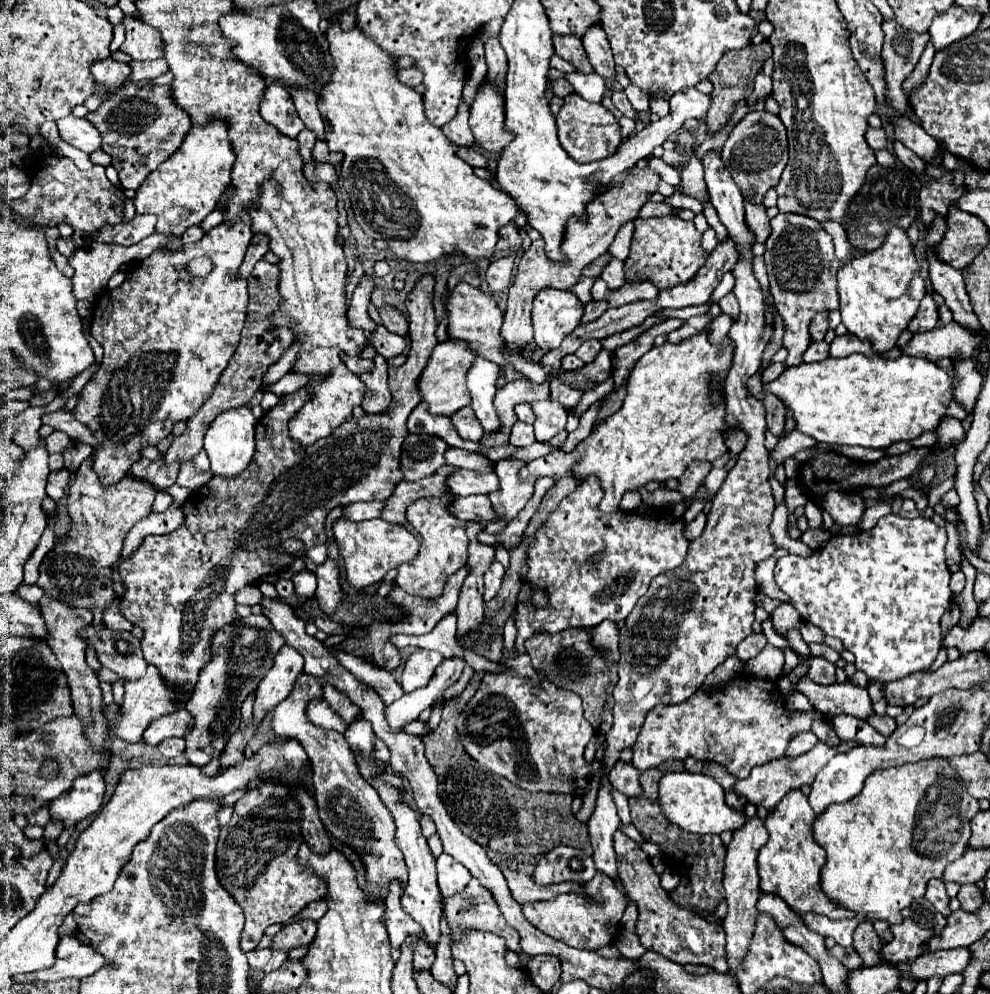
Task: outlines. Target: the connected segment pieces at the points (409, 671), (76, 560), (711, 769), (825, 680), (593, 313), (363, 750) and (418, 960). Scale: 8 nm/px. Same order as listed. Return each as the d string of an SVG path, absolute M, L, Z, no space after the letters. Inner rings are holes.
M417 649L415 653L409 655L409 659L403 665L403 675L401 675L401 687L405 693L411 693L431 679L431 673L435 667L443 661L443 655L437 651L429 649Z
M87 459L75 475L75 481L69 489L67 509L71 517L71 529L65 541L57 541L57 545L45 555L39 567L37 587L51 599L63 601L71 607L85 609L107 609L115 599L113 589L113 565L121 557L123 539L129 529L151 515L151 507L155 501L155 489L147 485L147 481L135 481L127 475L119 485L103 489L95 471L91 469L91 459Z
M705 763L703 765L703 773L713 777L725 791L731 789L731 785L735 785L735 777L731 777L731 773L727 773L727 769L723 769L723 765L715 765L715 763Z
M811 657L811 665L807 671L809 679L819 685L835 683L835 665L829 663L825 657Z
M592 301L584 306L581 323L587 323L600 317L607 309L606 301Z
M359 719L359 721L349 723L347 729L345 729L345 733L343 733L343 737L345 737L345 741L349 743L349 747L351 747L351 751L355 755L369 757L373 761L373 767L377 771L385 771L387 769L387 763L375 757L375 745L373 745L373 741L377 737L375 737L373 727L371 727L371 723L367 719Z
M417 939L413 945L413 967L415 969L429 969L435 961L435 951L431 951L423 939Z

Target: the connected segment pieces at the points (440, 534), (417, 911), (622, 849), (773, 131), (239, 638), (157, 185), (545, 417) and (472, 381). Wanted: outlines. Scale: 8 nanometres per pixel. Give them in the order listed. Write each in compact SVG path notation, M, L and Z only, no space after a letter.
M453 495L447 497L427 497L421 501L415 501L407 509L407 523L417 529L423 537L421 549L411 563L403 563L399 567L399 575L395 583L407 591L409 595L425 597L425 599L437 599L443 595L443 587L447 579L461 569L467 563L467 535L465 535L465 521L455 519L451 513L447 513L447 505L451 503Z
M357 761L359 765L359 773L363 773L363 779L367 779L379 793L379 797L383 797L385 805L391 809L393 813L393 819L395 819L395 825L397 825L397 845L399 849L403 851L405 855L405 863L407 863L407 869L409 869L409 881L407 881L407 887L405 887L405 893L401 897L401 907L417 921L423 925L425 929L425 935L427 939L437 945L439 937L441 937L441 931L439 931L439 921L441 921L441 913L443 913L443 895L441 895L441 889L437 885L437 859L433 857L429 845L427 845L427 839L421 835L421 827L419 827L419 819L417 819L417 813L413 809L409 809L405 805L405 801L401 799L401 793L391 787L389 783L383 783L377 779L379 773L375 773L375 769L371 769L371 765L367 765L367 761Z
M615 831L613 847L617 853L617 871L623 883L623 889L627 897L637 905L639 909L639 921L637 921L637 935L641 939L641 945L647 951L661 953L673 963L687 965L709 965L719 973L727 973L725 963L725 933L721 925L711 925L707 919L689 913L687 909L677 907L669 893L659 883L659 873L653 869L649 855L631 841L623 831Z
M767 109L749 111L733 129L731 137L723 145L723 163L729 173L735 177L735 183L741 191L755 189L753 201L763 201L763 195L769 187L779 183L779 177L787 165L787 129L779 115L769 113Z
M263 615L239 619L235 621L235 625L225 625L223 629L219 629L219 633L215 633L213 659L201 669L195 691L185 705L185 709L193 717L193 727L185 735L187 747L183 753L189 763L203 767L225 749L235 729L239 729L241 703L247 699L249 693L257 689L259 681L273 665L273 659L283 645L283 637L275 633L271 621L267 621L267 617Z
M213 121L211 125L205 125L205 129L191 127L183 145L135 191L133 203L137 213L157 217L155 233L171 237L183 235L189 227L199 225L215 209L219 193L223 193L227 181L231 179L229 175L233 161L235 155L231 153L231 143L227 141L223 121Z
M545 399L545 401L535 401L533 405L535 411L535 437L537 441L547 441L551 439L555 433L559 433L559 429L565 427L567 423L567 411L553 399Z
M475 357L471 369L467 371L467 387L473 397L471 407L477 419L481 421L485 435L499 429L499 417L493 407L493 397L497 391L495 387L497 373L499 373L499 365L487 361L485 357Z

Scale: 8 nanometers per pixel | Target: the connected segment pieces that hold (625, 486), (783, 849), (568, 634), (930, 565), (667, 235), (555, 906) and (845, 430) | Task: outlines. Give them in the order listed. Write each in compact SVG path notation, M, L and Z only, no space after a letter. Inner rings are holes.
M705 331L677 345L665 343L661 347L653 347L649 353L645 353L637 361L635 369L631 371L629 381L627 381L627 395L617 413L609 415L603 423L597 423L593 433L585 441L581 441L573 451L565 453L563 449L555 449L545 457L529 461L519 471L519 479L551 477L553 481L559 481L571 473L577 483L583 483L587 477L593 475L599 479L599 485L603 489L603 501L599 509L603 509L603 513L611 513L619 509L619 501L623 499L627 491L637 491L645 487L649 481L663 483L669 477L681 477L693 461L711 463L719 459L727 451L721 433L725 429L735 427L735 417L727 415L723 403L711 405L711 399L707 393L707 381L709 381L709 371L715 371L715 375L719 375L723 381L731 365L731 357L733 357L733 347L731 345L711 345L707 341Z
M801 789L789 791L783 797L783 801L773 811L769 811L765 819L769 841L761 847L757 857L761 889L777 893L797 913L813 911L829 919L851 917L851 911L837 907L831 899L827 899L825 893L821 893L819 871L825 863L825 851L819 847L819 843L813 837L813 831L811 831L813 821L815 821L815 811L809 807L807 797L801 793Z
M565 629L559 633L535 633L525 641L525 651L531 657L535 669L547 673L549 681L557 687L569 689L583 699L585 719L599 731L607 733L611 727L611 693L617 681L615 669L603 669L603 657L595 657L591 653L589 637L585 629Z
M885 515L877 521L877 525L871 531L863 531L861 535L837 535L831 541L827 541L821 549L813 551L813 555L809 559L801 559L795 555L785 555L777 561L775 567L775 581L779 585L779 589L787 595L787 601L797 609L797 613L801 615L803 621L811 621L813 625L821 627L825 631L825 635L831 637L839 637L845 645L847 651L851 651L855 655L855 667L857 671L863 671L869 679L883 679L883 681L895 681L907 673L913 673L915 669L929 669L941 649L941 627L939 621L945 613L945 609L951 603L951 589L949 589L949 579L951 573L947 569L945 563L945 543L947 543L947 531L943 527L937 527L933 521L929 519L905 519L899 515Z
M651 217L635 221L635 233L631 243L631 253L625 259L625 283L649 281L657 289L671 289L679 283L691 281L697 271L709 259L709 251L701 247L701 233L695 229L693 221L683 221L679 217Z
M597 873L589 883L585 883L583 893L565 893L563 897L555 897L555 901L537 901L531 905L523 905L523 913L537 929L567 943L569 947L595 951L603 945L613 943L619 933L619 921L623 917L625 907L625 893L615 887L611 877ZM585 897L591 897L591 903L587 903Z
M849 355L819 363L801 363L785 369L775 381L763 385L789 409L795 429L827 445L859 445L883 449L897 441L911 441L939 425L943 415L967 417L951 399L951 381L943 369L927 359L901 355L901 359L879 359Z

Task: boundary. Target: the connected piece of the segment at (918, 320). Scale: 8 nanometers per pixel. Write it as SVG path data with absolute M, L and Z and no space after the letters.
M925 295L925 299L921 301L921 307L919 307L919 313L913 317L913 321L911 321L911 325L907 329L915 335L915 333L923 333L923 331L935 329L937 323L939 323L937 305L931 299L931 295Z

